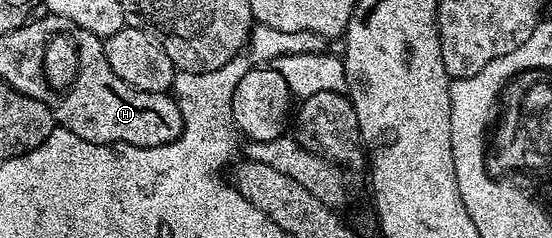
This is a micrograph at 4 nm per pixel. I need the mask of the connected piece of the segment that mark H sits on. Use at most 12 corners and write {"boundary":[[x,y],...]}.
{"boundary":[[74,28],[78,69],[46,103],[93,144],[180,138],[173,95],[116,78],[102,40]]}

